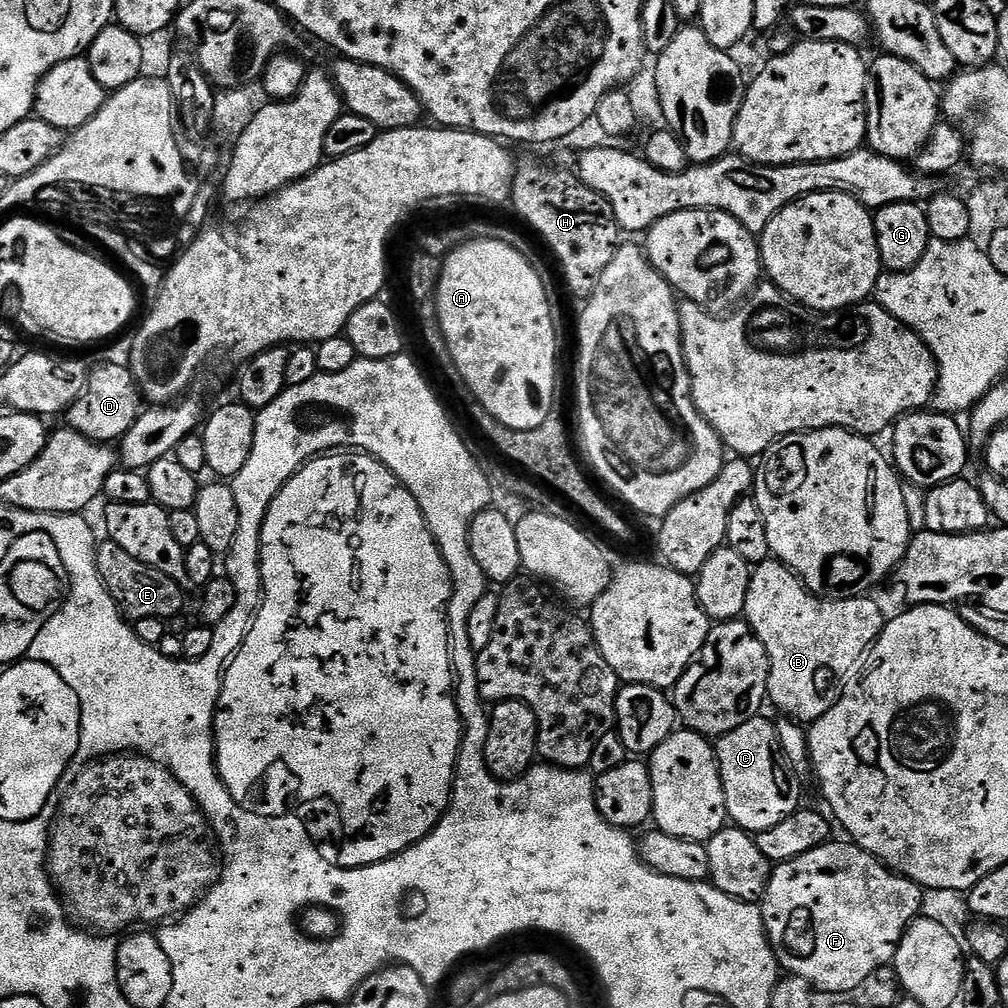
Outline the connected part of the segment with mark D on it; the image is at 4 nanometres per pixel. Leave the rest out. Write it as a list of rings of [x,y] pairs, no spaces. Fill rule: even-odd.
[[[100,364],[88,373],[88,384],[84,393],[69,406],[66,413],[67,427],[87,440],[116,442],[134,426],[142,411],[142,393],[132,377],[131,368],[120,364]]]

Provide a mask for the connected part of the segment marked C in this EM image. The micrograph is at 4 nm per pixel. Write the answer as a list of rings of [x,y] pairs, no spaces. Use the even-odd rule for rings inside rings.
[[[764,714],[753,716],[751,720],[742,722],[738,730],[730,730],[725,736],[719,737],[714,744],[716,763],[720,765],[720,777],[724,787],[729,821],[735,827],[753,834],[770,830],[770,826],[778,826],[782,818],[790,818],[790,814],[794,814],[802,804],[800,788],[796,785],[797,777],[790,771],[784,754],[780,751],[775,723],[771,719],[768,721],[766,716]]]

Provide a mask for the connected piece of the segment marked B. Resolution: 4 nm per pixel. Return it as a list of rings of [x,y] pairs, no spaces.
[[[775,558],[763,560],[752,568],[743,619],[751,626],[752,633],[762,642],[768,655],[767,699],[780,714],[797,722],[814,722],[839,704],[846,687],[843,680],[861,667],[868,649],[876,643],[886,623],[883,610],[868,599],[872,598],[821,598],[809,592],[800,583],[799,576]]]

